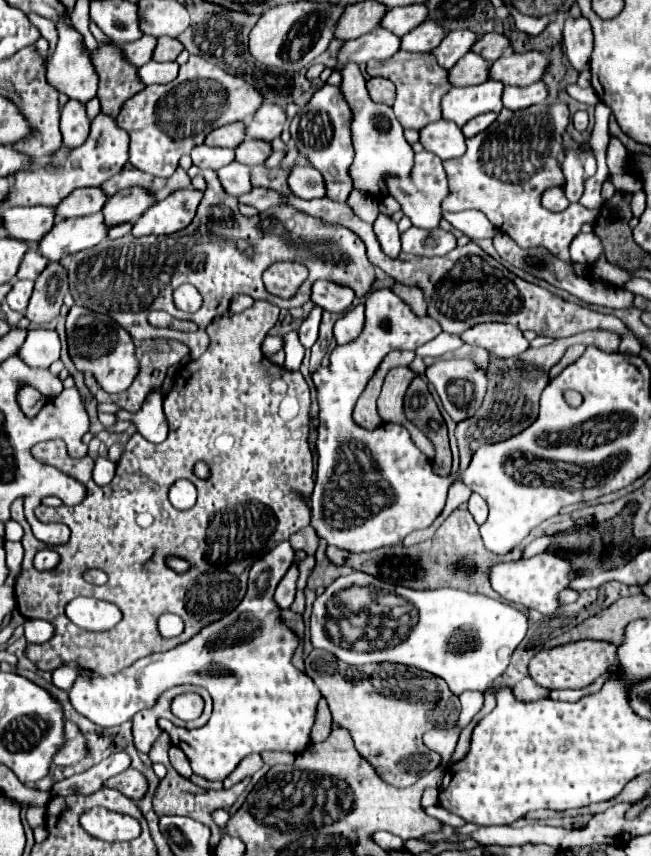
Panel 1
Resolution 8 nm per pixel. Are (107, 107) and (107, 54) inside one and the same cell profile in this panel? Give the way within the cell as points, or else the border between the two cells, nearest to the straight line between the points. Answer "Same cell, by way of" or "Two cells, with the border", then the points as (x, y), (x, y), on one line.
Same cell, by way of (104, 81)

